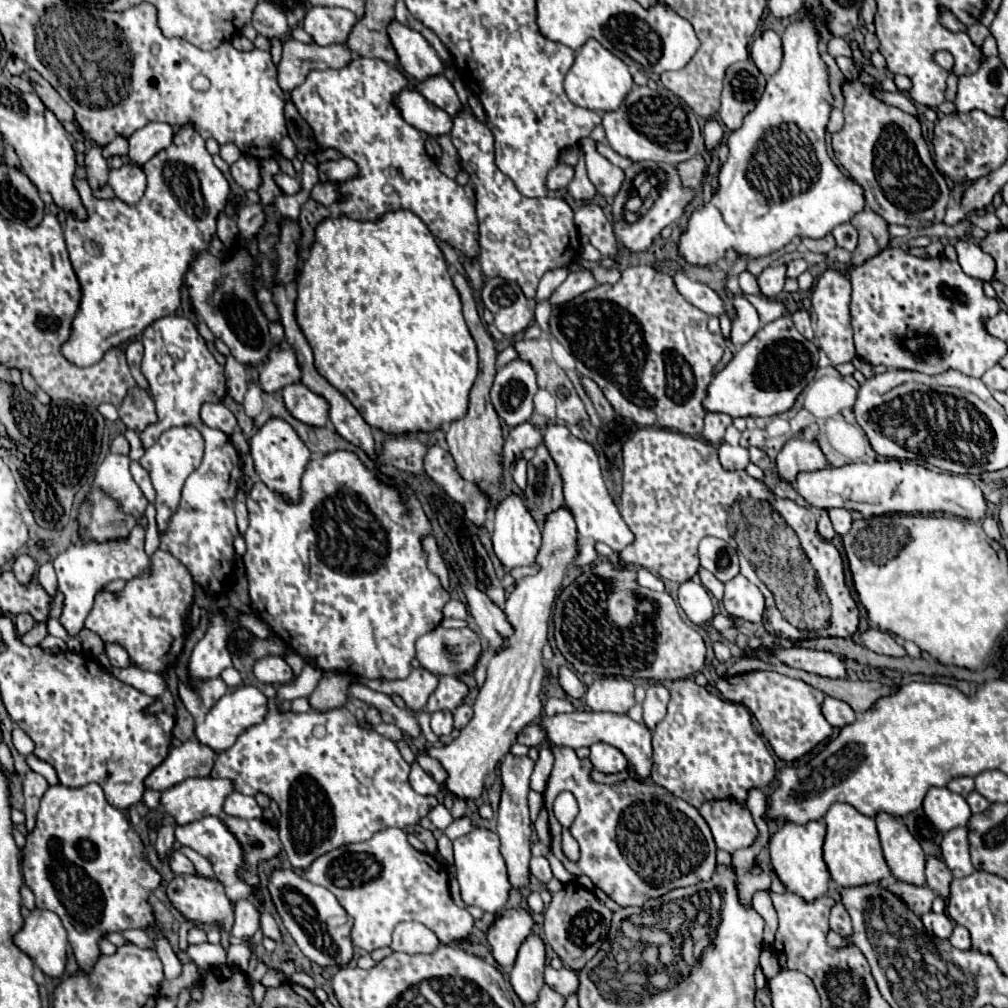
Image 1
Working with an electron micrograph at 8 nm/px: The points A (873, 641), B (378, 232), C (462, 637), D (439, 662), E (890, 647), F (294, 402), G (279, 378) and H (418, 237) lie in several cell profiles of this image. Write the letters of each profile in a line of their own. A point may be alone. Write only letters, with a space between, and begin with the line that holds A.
A E
B H
C D
F
G

